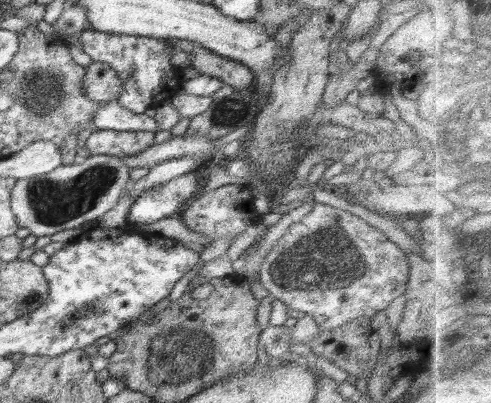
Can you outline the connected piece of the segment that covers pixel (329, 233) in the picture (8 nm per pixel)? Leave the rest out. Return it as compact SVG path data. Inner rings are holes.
M315 204L300 222L290 225L288 232L272 245L258 272L260 286L265 287L274 299L280 300L287 310L299 310L312 316L326 333L335 327L344 328L356 317L374 317L397 297L409 293L411 268L410 257L357 214L328 204Z

